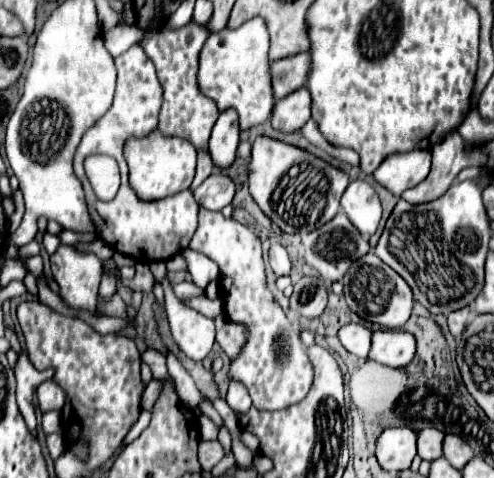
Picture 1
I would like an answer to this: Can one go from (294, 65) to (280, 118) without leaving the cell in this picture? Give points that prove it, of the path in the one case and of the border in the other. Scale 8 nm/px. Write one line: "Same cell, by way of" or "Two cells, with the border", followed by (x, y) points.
Two cells, with the border (276, 101), (280, 100), (281, 98), (286, 98), (287, 96), (289, 96), (289, 94), (292, 94), (293, 92), (296, 92), (297, 90), (306, 87)

